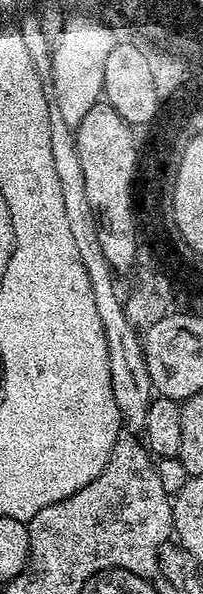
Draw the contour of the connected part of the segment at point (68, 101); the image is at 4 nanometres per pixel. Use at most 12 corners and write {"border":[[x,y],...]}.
{"border":[[64,20],[51,94],[76,125],[98,106],[114,48],[104,22]]}

